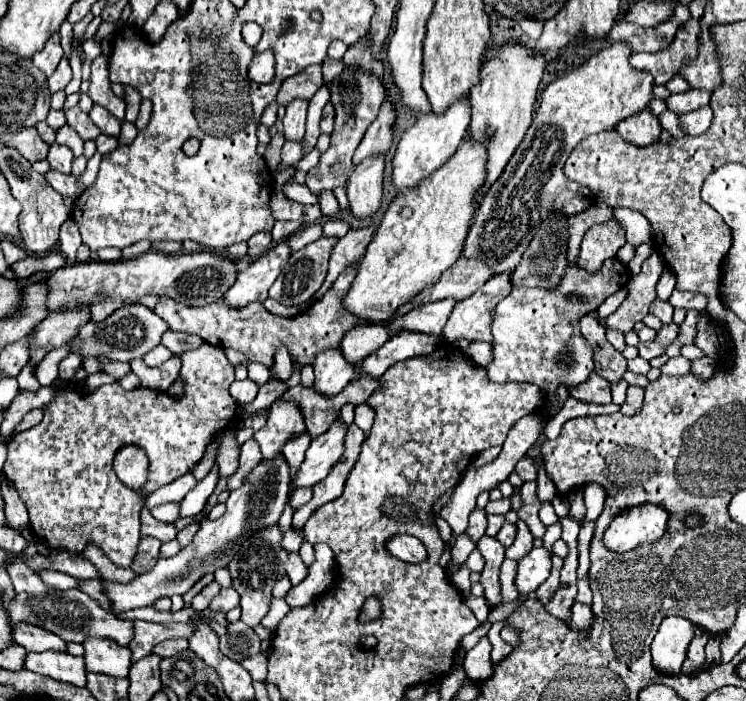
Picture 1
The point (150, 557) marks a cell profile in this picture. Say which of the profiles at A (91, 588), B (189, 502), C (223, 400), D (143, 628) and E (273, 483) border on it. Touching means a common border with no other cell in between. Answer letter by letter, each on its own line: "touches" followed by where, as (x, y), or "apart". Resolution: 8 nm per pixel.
A: apart
B: apart
C: touches (135, 552)
D: apart
E: touches (149, 569)

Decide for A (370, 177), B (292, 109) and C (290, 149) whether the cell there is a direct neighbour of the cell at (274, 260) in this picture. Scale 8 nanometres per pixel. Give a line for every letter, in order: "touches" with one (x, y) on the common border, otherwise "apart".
A: apart
B: apart
C: apart

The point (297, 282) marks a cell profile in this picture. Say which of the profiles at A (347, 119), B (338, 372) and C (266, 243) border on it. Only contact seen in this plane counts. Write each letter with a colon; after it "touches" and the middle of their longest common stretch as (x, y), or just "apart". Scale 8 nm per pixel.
A: apart
B: apart
C: apart

